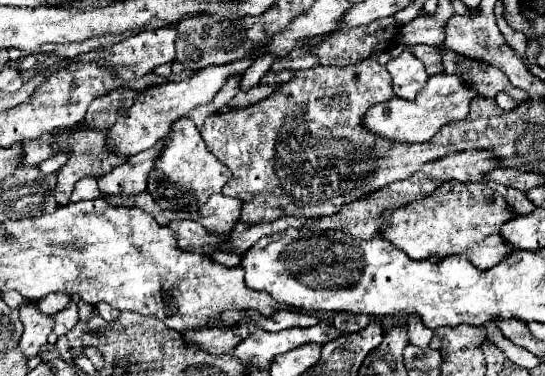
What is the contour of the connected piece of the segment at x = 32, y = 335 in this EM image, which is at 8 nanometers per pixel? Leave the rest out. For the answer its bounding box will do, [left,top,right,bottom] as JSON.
[19,303,53,357]

